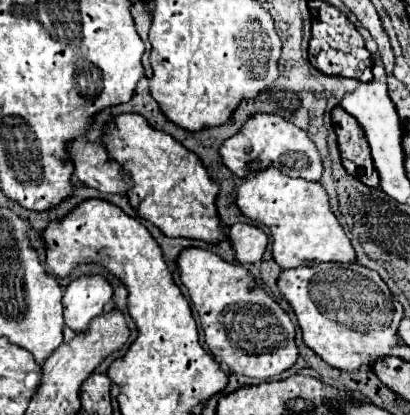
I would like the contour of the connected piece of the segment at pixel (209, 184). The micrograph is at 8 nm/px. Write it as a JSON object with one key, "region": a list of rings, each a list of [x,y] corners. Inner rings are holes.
{"region":[[[120,114],[114,118],[114,122],[110,122],[104,138],[104,146],[110,158],[118,160],[122,168],[132,176],[134,186],[128,192],[128,200],[140,218],[152,222],[156,228],[160,228],[164,236],[170,236],[170,238],[192,238],[192,240],[202,240],[206,244],[218,244],[226,238],[216,210],[216,196],[218,196],[220,184],[214,182],[208,176],[202,162],[190,150],[180,146],[172,136],[160,130],[152,130],[144,116]]]}

